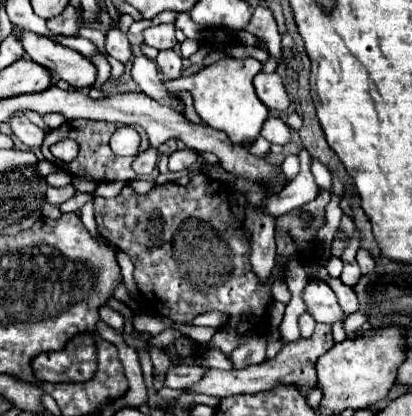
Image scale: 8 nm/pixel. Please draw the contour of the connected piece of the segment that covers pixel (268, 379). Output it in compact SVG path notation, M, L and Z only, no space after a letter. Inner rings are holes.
M318 323L316 331L310 339L298 339L294 343L286 343L284 349L274 357L268 359L260 365L254 367L246 367L246 369L232 369L232 371L220 371L220 369L206 369L206 373L202 375L202 381L198 381L198 385L190 385L190 389L184 389L184 393L188 395L212 395L212 397L230 397L230 395L254 395L260 391L268 391L276 385L308 385L314 387L316 385L316 371L314 371L314 363L316 359L326 353L332 347L332 329L326 323Z

